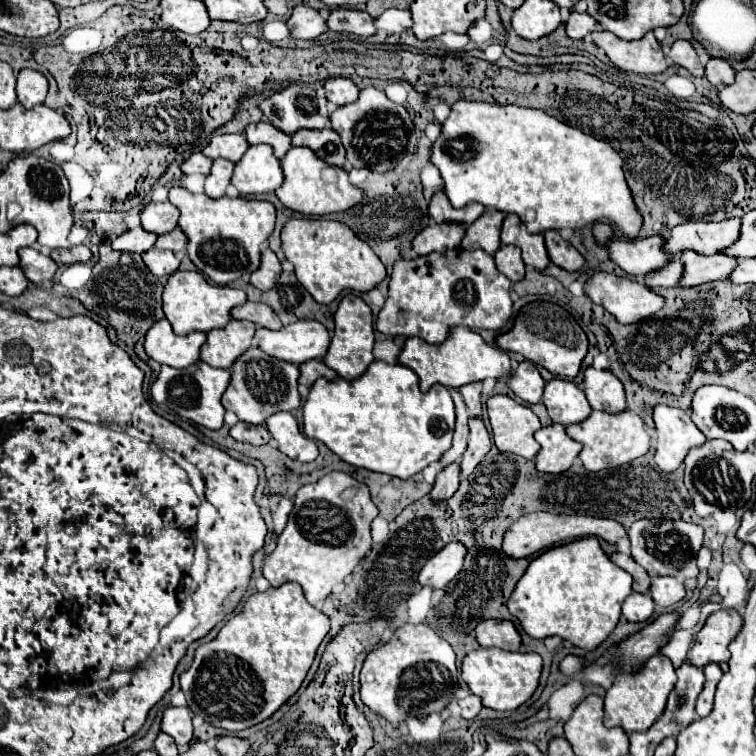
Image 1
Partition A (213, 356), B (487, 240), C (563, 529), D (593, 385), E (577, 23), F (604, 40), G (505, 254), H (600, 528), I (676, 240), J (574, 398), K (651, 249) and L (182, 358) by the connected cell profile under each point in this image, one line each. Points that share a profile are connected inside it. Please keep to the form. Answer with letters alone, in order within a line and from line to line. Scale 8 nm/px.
A
B
C H
D
E
F
G
I
J
K
L

